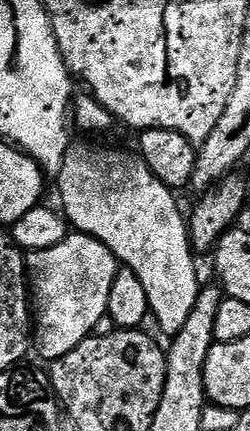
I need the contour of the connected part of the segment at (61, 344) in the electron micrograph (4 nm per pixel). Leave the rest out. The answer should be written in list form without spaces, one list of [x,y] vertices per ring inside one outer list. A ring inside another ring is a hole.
[[[73,142],[67,148],[57,183],[59,196],[63,199],[61,208],[70,227],[87,236],[69,234],[49,250],[26,253],[29,288],[33,293],[34,351],[39,351],[44,361],[50,362],[69,354],[69,350],[76,348],[82,340],[94,333],[97,322],[101,322],[101,318],[107,315],[109,290],[117,271],[115,256],[122,267],[133,270],[133,274],[141,278],[141,286],[145,286],[145,294],[149,294],[153,324],[155,320],[156,326],[164,332],[164,337],[170,338],[179,333],[193,311],[193,302],[197,302],[201,281],[195,269],[197,256],[191,246],[189,224],[185,212],[183,216],[175,201],[176,193],[165,187],[138,155],[130,156],[119,148],[98,148],[95,144],[79,142]]]

